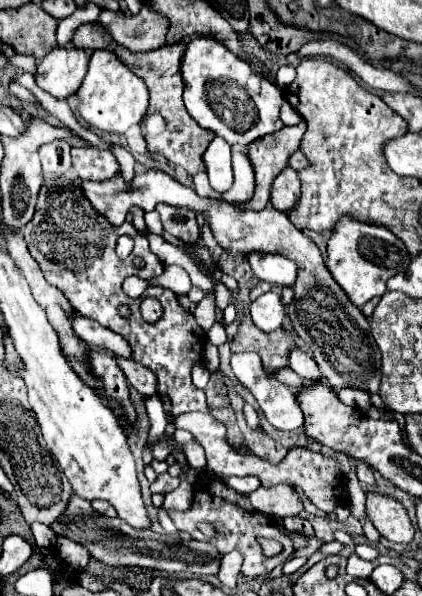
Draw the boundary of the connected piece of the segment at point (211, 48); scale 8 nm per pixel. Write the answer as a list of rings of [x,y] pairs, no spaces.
[[[193,38],[187,42],[181,74],[185,82],[185,108],[195,122],[221,136],[225,142],[247,146],[253,140],[277,132],[283,122],[279,120],[279,108],[283,104],[283,90],[257,74],[247,62],[239,60],[221,42],[213,38]]]

